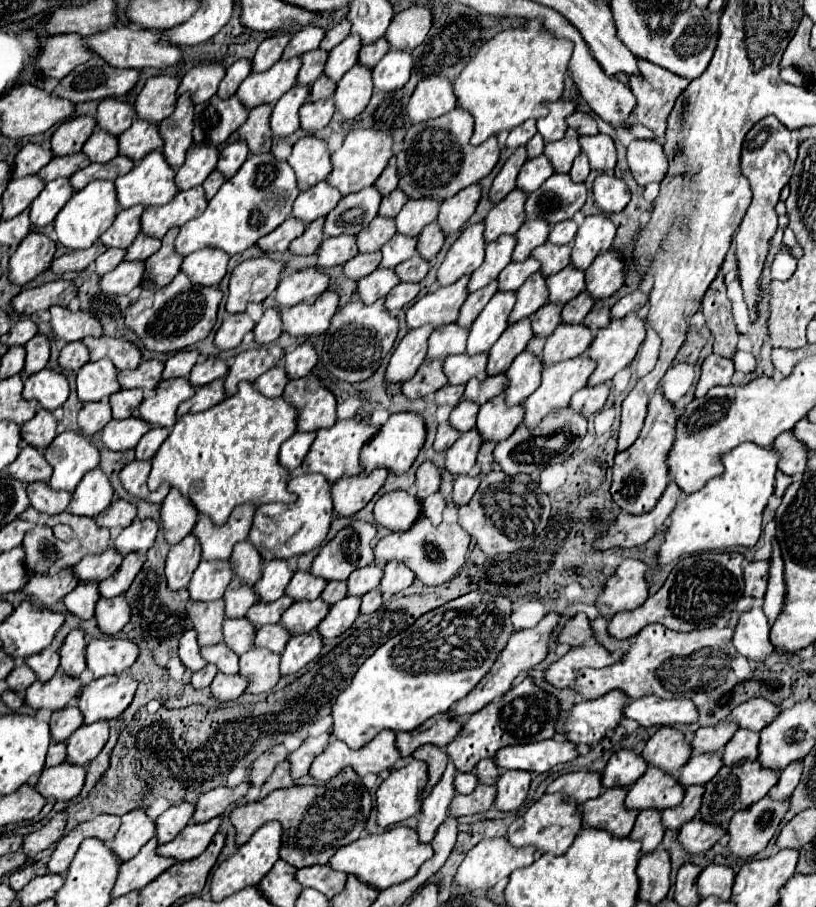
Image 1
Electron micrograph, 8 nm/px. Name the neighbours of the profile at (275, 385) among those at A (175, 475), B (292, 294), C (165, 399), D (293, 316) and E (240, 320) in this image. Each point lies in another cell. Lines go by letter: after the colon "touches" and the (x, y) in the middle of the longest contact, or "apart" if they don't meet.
A: touches (263, 394)
B: apart
C: apart
D: apart
E: apart

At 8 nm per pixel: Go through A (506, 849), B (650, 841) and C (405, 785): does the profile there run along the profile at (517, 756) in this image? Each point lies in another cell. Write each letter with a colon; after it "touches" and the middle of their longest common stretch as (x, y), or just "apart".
A: apart
B: apart
C: apart

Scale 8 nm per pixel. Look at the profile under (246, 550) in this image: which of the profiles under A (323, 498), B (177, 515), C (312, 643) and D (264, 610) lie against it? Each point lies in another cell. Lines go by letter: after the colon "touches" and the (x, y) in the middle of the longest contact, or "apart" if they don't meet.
A: touches (257, 549)
B: apart
C: apart
D: apart

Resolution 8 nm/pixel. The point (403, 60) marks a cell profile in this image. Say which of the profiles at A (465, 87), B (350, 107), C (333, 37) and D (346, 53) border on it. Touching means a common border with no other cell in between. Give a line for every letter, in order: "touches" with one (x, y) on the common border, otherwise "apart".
A: apart
B: touches (372, 80)
C: apart
D: apart

